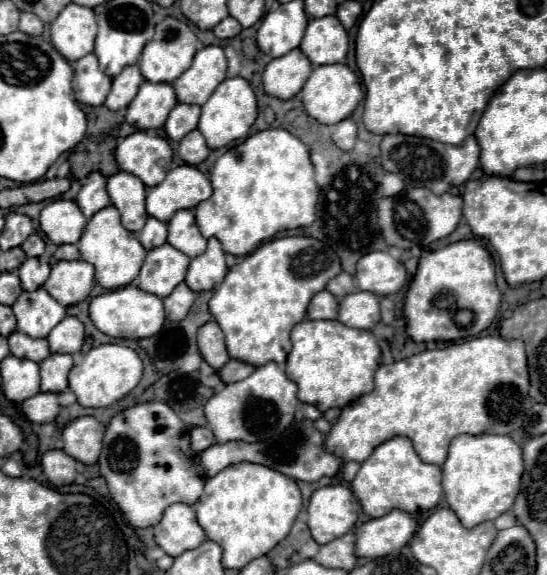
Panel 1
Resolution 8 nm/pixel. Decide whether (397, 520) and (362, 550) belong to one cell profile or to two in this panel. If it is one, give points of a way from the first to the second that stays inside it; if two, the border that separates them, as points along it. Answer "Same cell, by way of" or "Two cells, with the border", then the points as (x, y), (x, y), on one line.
Same cell, by way of (372, 530)

